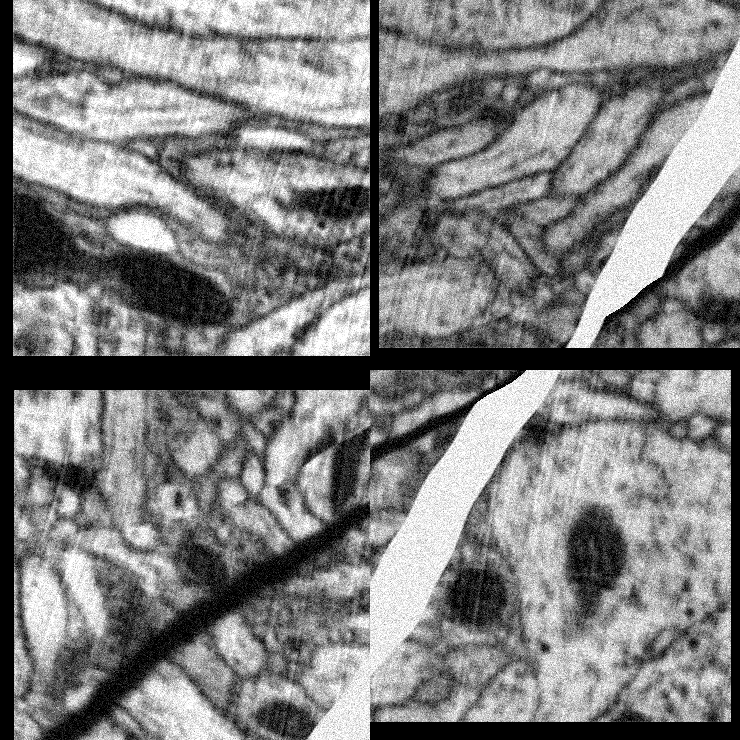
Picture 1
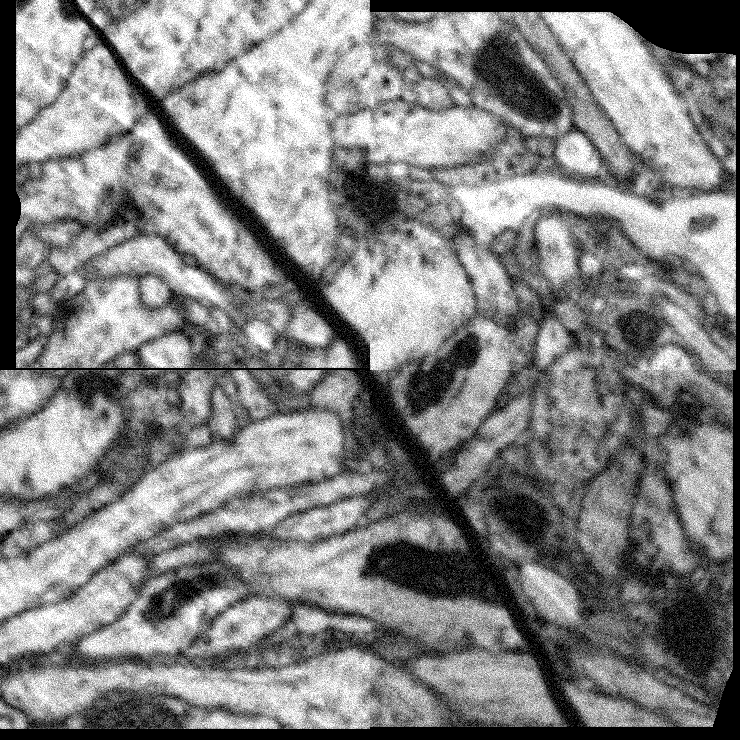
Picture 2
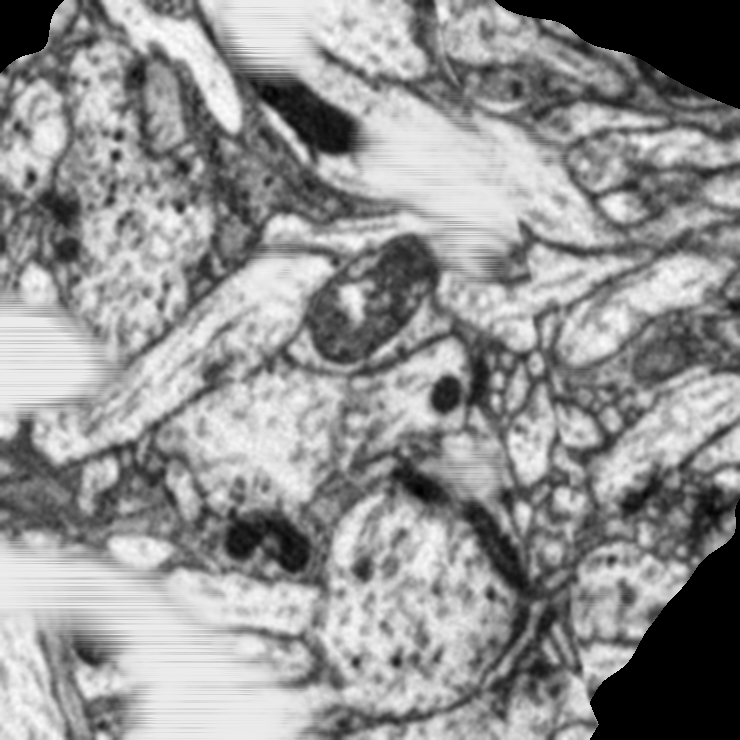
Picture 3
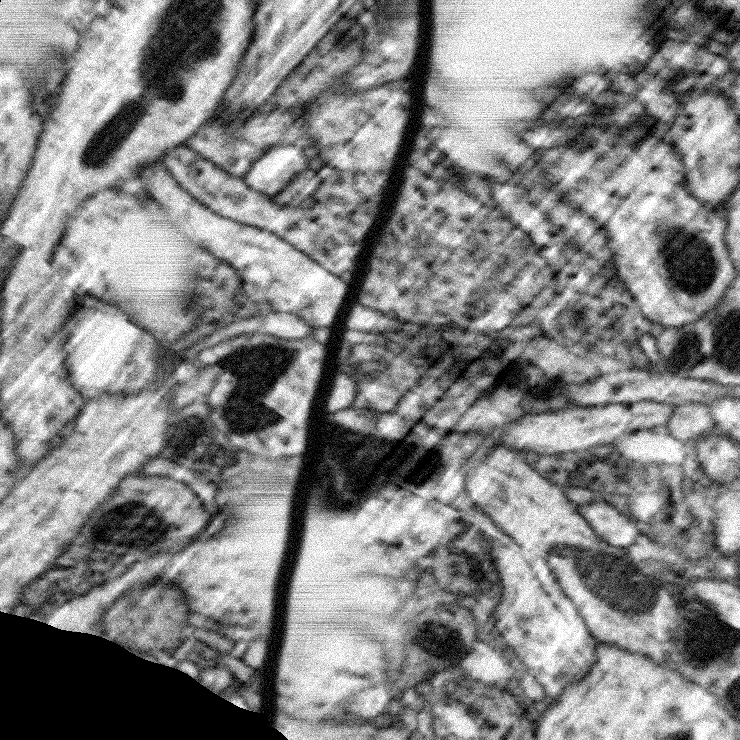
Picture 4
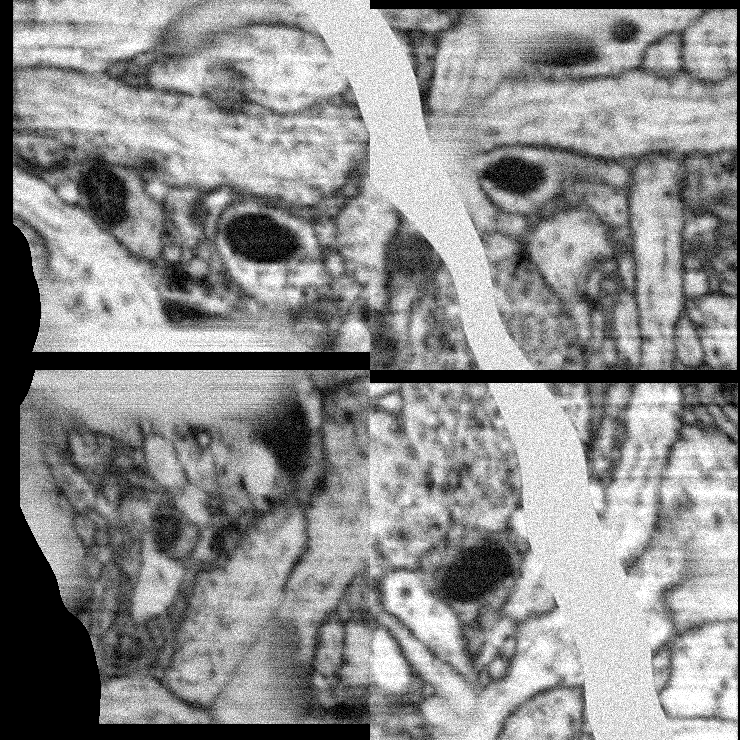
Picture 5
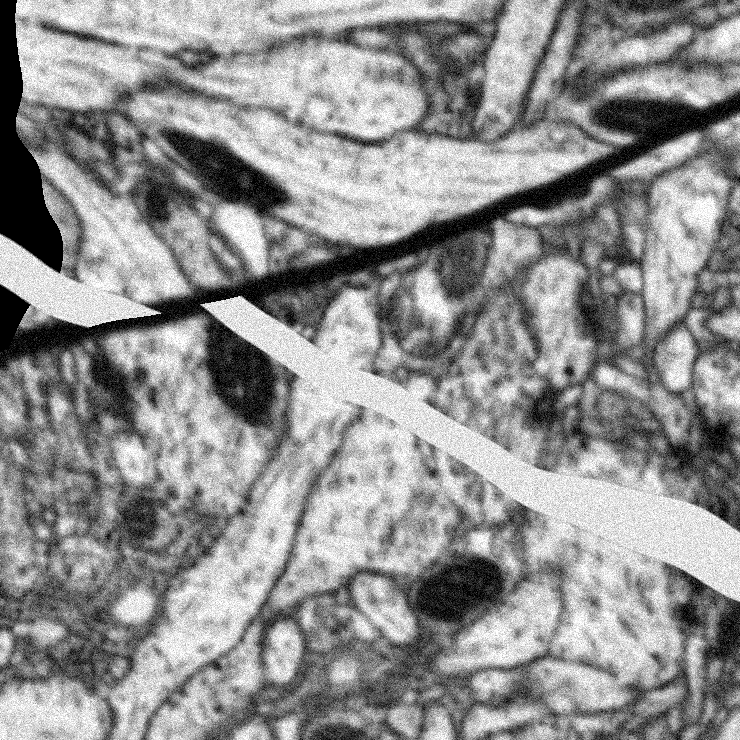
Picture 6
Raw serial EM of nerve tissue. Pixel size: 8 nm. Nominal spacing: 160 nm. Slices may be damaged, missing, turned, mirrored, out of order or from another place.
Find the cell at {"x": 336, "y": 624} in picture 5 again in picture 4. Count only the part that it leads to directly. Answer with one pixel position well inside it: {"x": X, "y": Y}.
{"x": 616, "y": 527}

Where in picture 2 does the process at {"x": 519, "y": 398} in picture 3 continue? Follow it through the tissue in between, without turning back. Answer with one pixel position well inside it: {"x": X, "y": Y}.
{"x": 222, "y": 422}

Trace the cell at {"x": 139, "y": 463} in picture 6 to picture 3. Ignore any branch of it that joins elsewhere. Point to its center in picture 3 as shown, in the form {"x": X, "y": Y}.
{"x": 36, "y": 288}

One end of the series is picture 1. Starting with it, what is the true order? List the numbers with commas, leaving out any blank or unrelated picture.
1, 2, 3, 6, 5, 4

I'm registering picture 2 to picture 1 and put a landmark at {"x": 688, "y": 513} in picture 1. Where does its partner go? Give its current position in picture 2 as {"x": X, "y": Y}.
{"x": 189, "y": 190}

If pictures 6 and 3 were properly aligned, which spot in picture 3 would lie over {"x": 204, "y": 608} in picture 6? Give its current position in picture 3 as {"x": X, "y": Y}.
{"x": 40, "y": 437}

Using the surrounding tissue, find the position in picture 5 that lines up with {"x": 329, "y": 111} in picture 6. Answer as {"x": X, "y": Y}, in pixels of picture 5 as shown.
{"x": 241, "y": 90}

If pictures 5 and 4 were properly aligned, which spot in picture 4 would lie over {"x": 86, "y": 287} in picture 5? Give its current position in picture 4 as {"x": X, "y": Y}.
{"x": 218, "y": 592}

